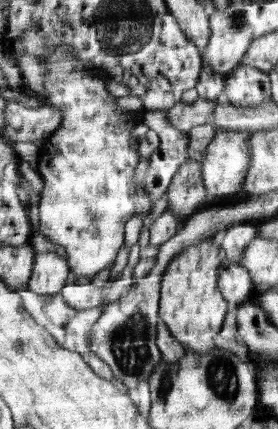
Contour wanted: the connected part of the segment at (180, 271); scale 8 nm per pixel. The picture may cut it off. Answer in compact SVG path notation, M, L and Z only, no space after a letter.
M206 239L199 245L181 251L167 269L161 282L160 318L165 321L173 337L187 349L199 354L208 354L215 347L215 335L222 332L227 312L233 307L225 300L218 287L221 247L215 239Z

